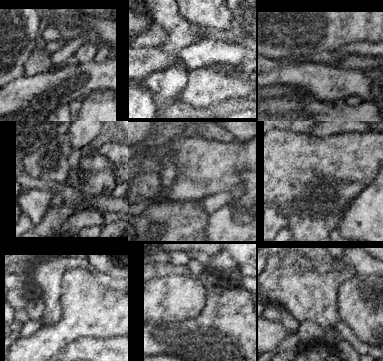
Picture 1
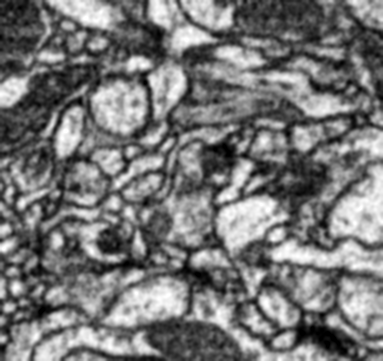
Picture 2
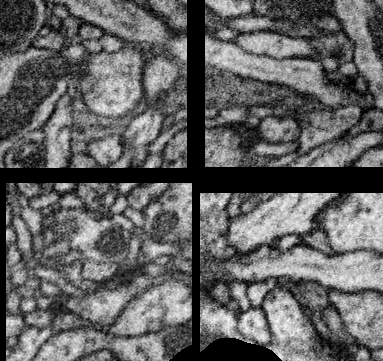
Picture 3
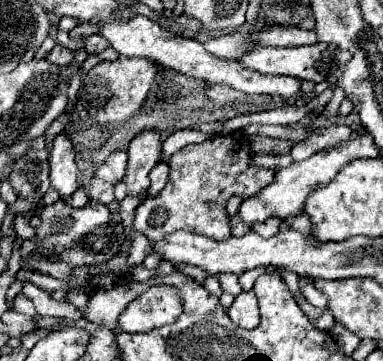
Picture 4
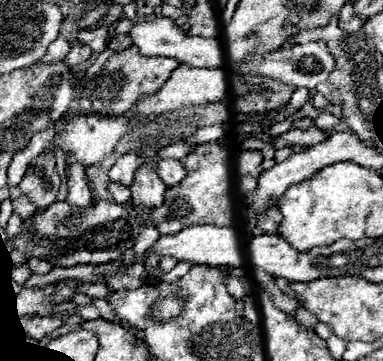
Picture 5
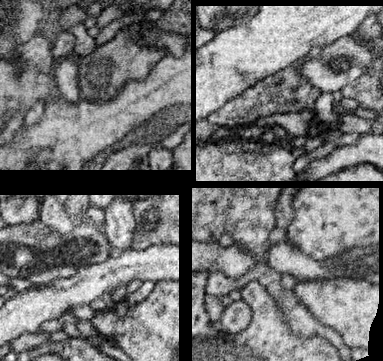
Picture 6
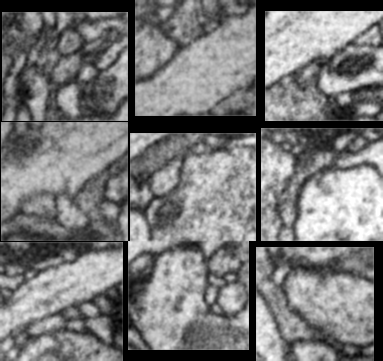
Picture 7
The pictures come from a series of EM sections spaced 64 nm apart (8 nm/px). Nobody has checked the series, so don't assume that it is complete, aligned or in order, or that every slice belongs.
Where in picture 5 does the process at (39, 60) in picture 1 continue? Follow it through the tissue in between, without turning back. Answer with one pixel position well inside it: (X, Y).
(79, 53)

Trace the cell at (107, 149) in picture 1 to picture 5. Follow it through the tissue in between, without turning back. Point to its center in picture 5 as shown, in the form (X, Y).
(122, 172)

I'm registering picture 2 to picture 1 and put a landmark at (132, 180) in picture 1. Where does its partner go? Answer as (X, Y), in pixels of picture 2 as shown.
(132, 179)

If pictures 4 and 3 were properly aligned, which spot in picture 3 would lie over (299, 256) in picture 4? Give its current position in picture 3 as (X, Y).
(307, 268)

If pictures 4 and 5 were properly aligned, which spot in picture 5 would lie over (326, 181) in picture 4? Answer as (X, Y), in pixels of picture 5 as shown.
(306, 185)

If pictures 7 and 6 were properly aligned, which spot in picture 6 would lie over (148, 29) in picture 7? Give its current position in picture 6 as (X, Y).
(140, 23)

